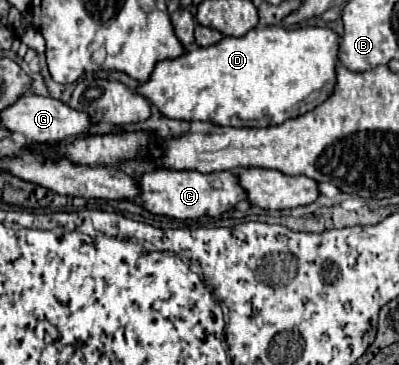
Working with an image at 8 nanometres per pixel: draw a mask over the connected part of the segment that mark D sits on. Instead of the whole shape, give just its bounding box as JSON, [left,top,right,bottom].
[136,26,338,128]

